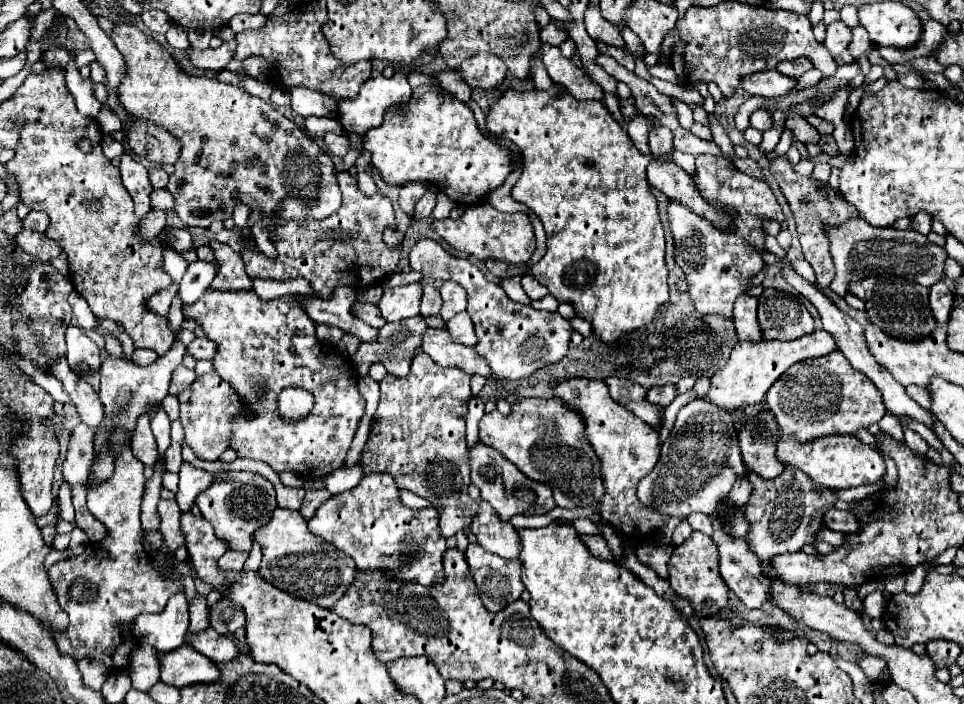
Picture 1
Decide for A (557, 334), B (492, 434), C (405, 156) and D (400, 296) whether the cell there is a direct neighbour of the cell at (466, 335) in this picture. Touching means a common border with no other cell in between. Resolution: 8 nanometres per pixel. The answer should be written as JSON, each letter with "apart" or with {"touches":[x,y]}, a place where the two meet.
{"A":{"touches":[473,327]},"B":"apart","C":"apart","D":"apart"}

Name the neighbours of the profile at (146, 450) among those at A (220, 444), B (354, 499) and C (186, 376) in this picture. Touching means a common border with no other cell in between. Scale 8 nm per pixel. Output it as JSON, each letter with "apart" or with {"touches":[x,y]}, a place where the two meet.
{"A":"apart","B":"apart","C":"apart"}

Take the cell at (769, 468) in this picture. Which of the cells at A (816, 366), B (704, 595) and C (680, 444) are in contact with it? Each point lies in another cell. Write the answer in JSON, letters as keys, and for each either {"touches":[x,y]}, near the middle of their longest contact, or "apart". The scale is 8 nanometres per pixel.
{"A":{"touches":[776,420]},"B":"apart","C":{"touches":[740,452]}}

